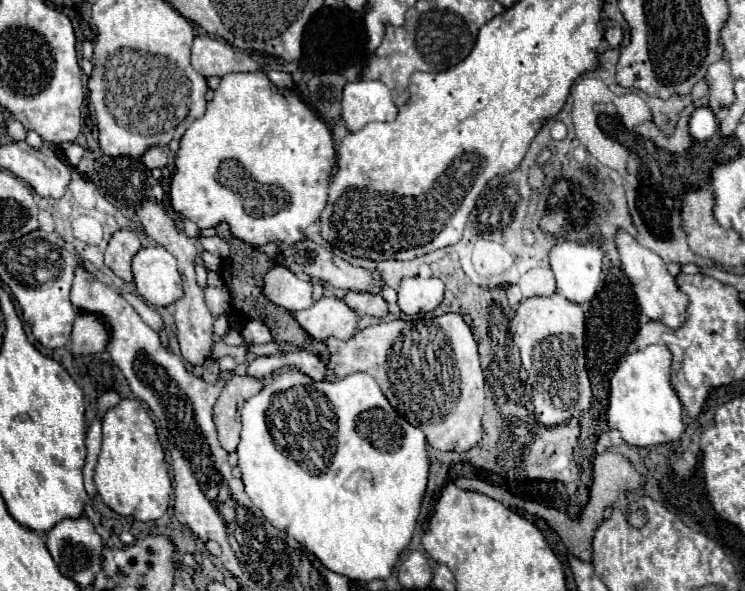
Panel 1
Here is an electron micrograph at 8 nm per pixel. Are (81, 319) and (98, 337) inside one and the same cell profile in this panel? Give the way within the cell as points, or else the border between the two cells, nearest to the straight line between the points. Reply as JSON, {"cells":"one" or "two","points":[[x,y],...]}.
{"cells":"one","points":[[92,328]]}

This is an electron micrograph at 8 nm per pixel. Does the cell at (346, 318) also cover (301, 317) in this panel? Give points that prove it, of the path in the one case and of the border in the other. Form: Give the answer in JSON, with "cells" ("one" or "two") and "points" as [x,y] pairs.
{"cells":"one","points":[[329,313]]}

